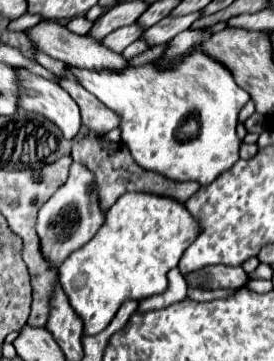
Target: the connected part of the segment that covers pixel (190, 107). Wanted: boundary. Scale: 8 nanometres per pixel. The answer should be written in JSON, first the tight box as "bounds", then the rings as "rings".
{"bounds":[67,29,249,185],"rings":[[[185,29],[167,43],[159,61],[167,61],[167,69],[155,61],[141,67],[127,67],[121,71],[111,69],[81,69],[67,65],[67,71],[101,103],[113,109],[121,119],[121,141],[129,147],[133,159],[149,171],[155,171],[171,181],[197,181],[201,185],[213,183],[223,171],[231,169],[239,159],[239,137],[235,135],[237,117],[249,95],[235,83],[231,71],[215,57],[199,49],[213,33],[209,29]]]}

